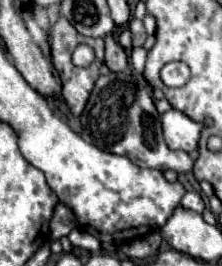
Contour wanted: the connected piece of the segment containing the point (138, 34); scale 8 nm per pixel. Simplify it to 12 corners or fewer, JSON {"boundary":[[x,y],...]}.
{"boundary":[[132,18],[132,46],[142,46],[146,40],[142,20]]}

